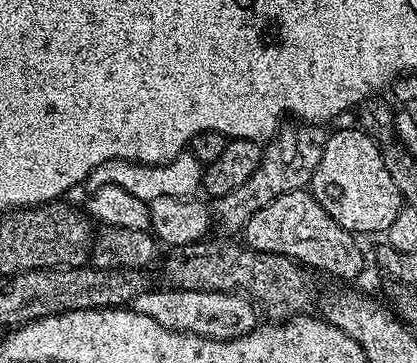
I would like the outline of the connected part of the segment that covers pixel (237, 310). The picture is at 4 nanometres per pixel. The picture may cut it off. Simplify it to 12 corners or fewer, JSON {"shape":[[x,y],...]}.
{"shape":[[173,287],[135,311],[163,328],[233,340],[257,327],[247,295]]}

